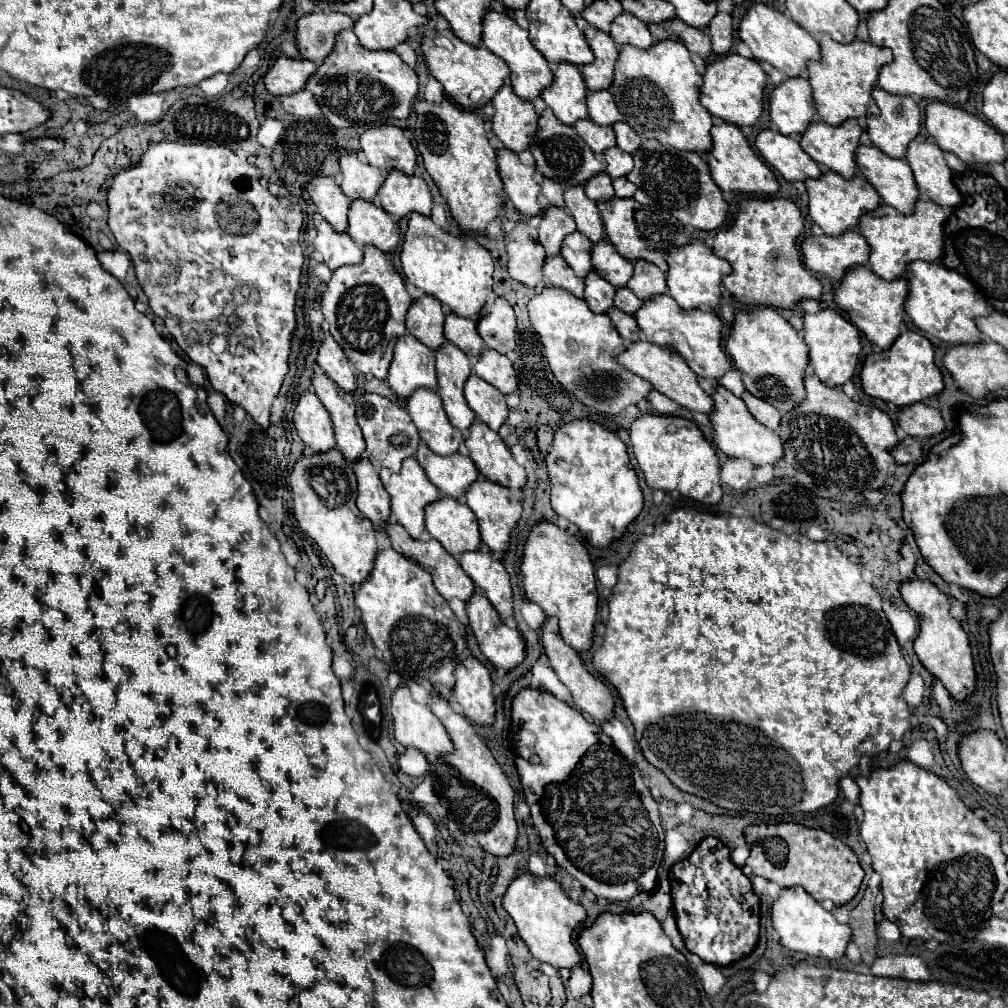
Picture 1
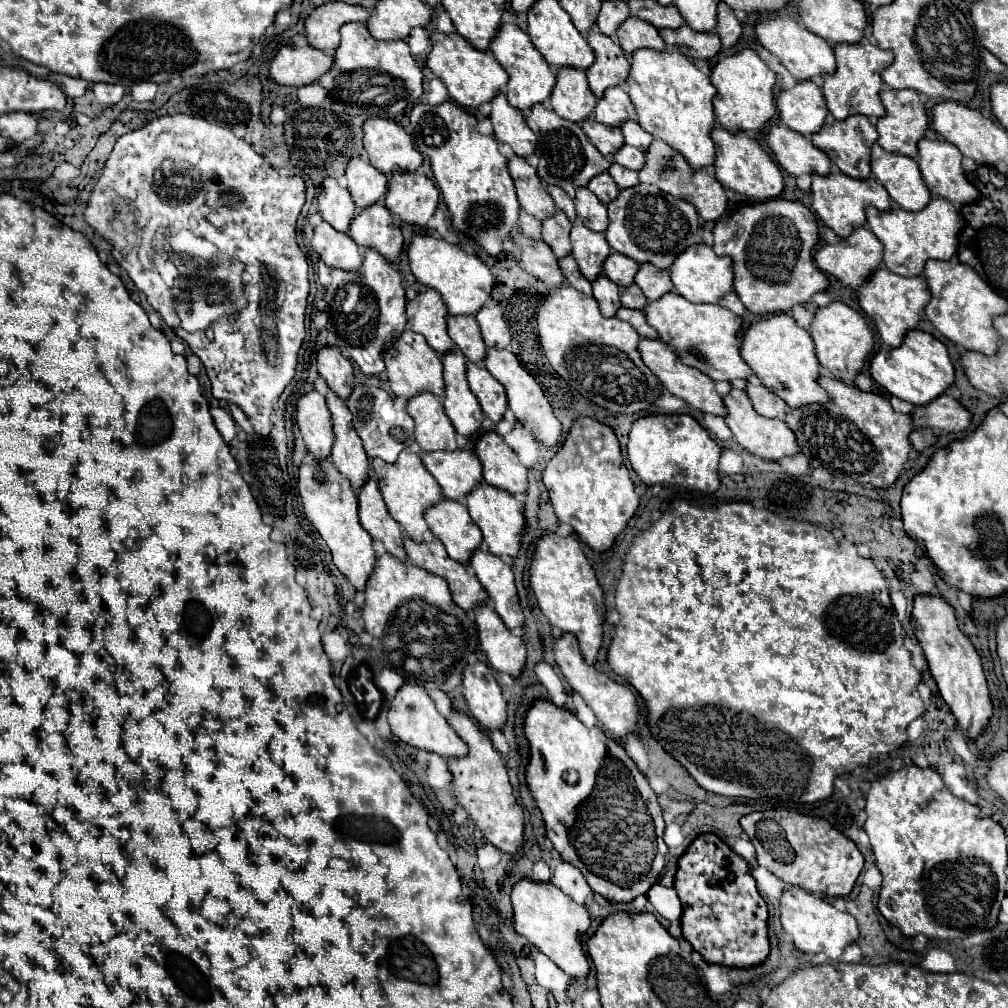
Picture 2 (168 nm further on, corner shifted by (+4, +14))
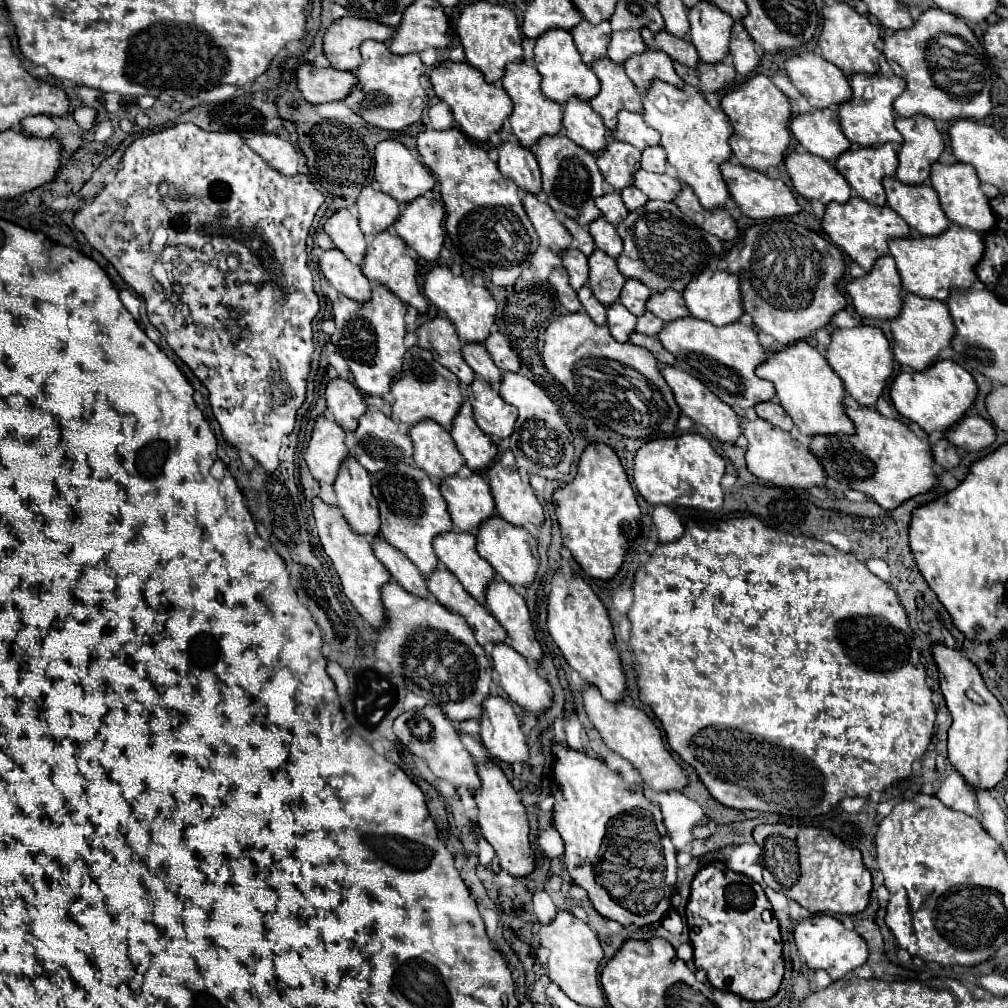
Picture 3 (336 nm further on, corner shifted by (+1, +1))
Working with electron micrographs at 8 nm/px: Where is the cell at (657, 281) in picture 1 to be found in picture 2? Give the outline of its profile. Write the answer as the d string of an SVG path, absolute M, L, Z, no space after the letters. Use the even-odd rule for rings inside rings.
M642 264L638 274L636 274L636 284L640 286L640 290L646 294L646 298L658 300L660 296L668 294L674 290L672 280L670 280L670 272L668 270L660 270L652 264Z

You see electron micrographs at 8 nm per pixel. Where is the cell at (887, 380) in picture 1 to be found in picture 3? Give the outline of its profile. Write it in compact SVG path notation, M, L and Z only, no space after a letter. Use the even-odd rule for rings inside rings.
M943 359L943 361L935 361L925 371L899 373L891 383L889 395L895 409L903 417L919 423L919 427L925 433L933 433L933 431L947 431L965 415L965 411L975 401L977 385L961 365L949 359Z

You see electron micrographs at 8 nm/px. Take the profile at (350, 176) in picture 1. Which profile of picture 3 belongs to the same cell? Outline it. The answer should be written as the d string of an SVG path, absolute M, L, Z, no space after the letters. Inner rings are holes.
M367 185L361 189L357 197L357 211L361 231L367 239L371 239L375 237L375 233L389 229L397 221L401 213L401 203L389 197L387 193L379 191L377 187Z

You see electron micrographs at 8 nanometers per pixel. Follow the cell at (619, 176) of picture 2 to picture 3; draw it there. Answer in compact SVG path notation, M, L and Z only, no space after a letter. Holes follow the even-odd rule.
M627 187L627 189L621 189L621 197L623 197L623 203L625 207L631 211L631 209L637 209L639 205L645 205L649 199L645 193L641 193L639 189L635 187Z

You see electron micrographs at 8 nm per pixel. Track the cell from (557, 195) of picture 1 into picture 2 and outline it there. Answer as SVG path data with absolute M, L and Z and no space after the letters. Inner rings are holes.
M548 186L548 192L550 192L550 196L554 198L554 202L556 202L556 206L572 220L572 224L574 224L574 220L576 220L576 210L574 210L574 202L568 198L568 194L562 190L562 188L556 188L556 186Z

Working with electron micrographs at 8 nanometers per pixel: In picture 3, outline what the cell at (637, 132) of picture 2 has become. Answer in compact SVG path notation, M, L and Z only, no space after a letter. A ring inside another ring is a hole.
M659 145L643 149L641 167L647 169L647 171L653 171L653 173L665 173L667 157L663 157L663 149L659 149Z

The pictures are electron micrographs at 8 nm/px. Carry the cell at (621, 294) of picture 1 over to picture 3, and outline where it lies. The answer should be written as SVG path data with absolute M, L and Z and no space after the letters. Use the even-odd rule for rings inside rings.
M645 311L645 313L637 319L635 331L647 333L647 335L651 335L651 337L657 337L657 333L659 333L659 329L663 329L663 325L665 325L665 323L663 323L659 317L655 317L651 311Z

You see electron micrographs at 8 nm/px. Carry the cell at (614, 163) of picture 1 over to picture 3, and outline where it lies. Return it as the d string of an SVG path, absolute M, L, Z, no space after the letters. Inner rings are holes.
M637 169L635 177L633 177L633 185L643 191L649 199L663 199L663 201L671 201L675 195L675 191L681 189L681 181L669 175L661 175L661 173L651 173L645 169Z

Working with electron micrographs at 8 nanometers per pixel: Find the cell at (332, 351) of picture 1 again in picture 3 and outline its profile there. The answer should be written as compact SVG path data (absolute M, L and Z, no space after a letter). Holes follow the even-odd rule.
M333 379L325 389L327 409L333 419L345 429L355 431L357 419L367 411L367 403L361 397L361 391L347 379Z

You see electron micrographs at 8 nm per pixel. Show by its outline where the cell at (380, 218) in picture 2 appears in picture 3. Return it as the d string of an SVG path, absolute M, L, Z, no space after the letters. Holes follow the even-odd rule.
M389 231L377 233L377 235L369 241L369 245L367 245L367 253L365 253L361 271L365 273L365 277L367 277L371 283L381 283L381 285L389 287L401 301L405 301L407 305L413 305L419 313L425 313L425 311L427 311L427 301L425 301L425 297L419 293L417 279L415 279L417 261L413 259L413 255L409 253L407 245L405 245L397 235L391 235Z

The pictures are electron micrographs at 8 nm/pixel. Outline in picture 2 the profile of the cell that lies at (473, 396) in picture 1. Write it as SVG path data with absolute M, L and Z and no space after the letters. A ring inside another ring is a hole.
M468 362L466 370L468 370L470 390L478 398L484 416L488 416L492 422L500 422L508 408L508 400L502 384L496 382L496 378L492 378L482 364Z

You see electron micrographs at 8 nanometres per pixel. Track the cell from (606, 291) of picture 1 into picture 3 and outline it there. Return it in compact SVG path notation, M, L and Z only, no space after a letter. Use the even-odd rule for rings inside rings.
M611 303L607 307L607 327L617 341L625 343L629 341L629 333L635 331L635 315L629 313L621 303Z

